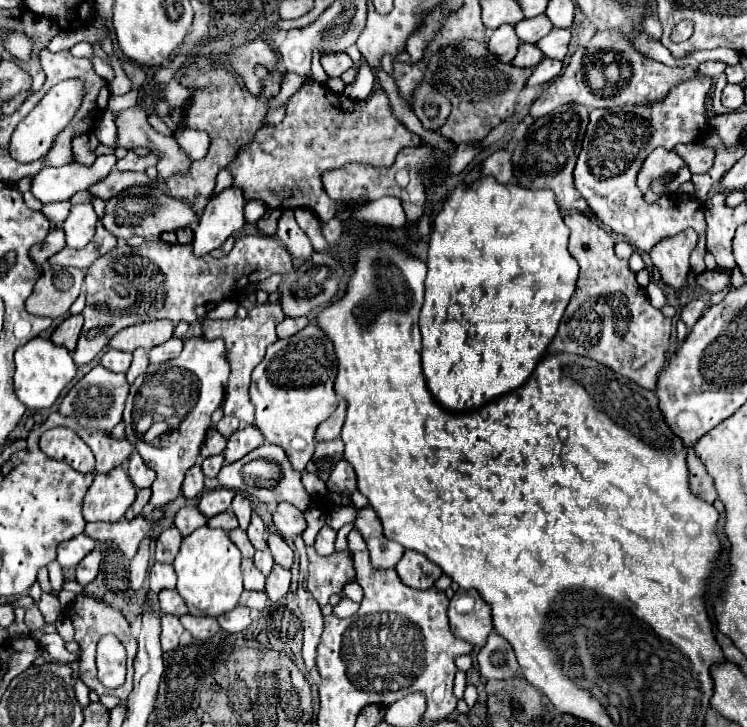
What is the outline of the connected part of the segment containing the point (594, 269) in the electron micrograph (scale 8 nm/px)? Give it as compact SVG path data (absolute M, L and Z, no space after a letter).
M567 213L565 223L571 229L569 253L579 263L579 279L575 295L559 323L559 331L547 353L575 353L589 357L619 375L635 381L645 389L655 389L671 337L671 319L657 311L643 287L635 281L635 273L627 261L615 257L615 239L583 213Z

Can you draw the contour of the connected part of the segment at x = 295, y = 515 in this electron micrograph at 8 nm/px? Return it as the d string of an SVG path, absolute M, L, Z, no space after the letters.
M279 503L277 509L273 511L273 525L285 539L293 539L295 535L301 535L305 531L305 519L303 513L289 505L289 503Z

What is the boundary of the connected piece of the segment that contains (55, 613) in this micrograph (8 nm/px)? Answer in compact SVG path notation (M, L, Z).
M43 593L43 595L41 595L41 601L37 603L37 607L39 607L39 611L47 617L47 623L55 623L57 617L61 615L61 603L59 603L59 599L57 599L55 595L51 595L51 593Z

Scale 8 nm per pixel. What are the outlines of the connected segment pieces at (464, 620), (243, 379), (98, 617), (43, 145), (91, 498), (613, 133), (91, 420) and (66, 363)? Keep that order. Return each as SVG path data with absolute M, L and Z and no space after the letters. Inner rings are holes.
M475 589L455 593L455 597L453 597L451 603L449 603L449 623L451 623L453 633L455 633L459 639L471 643L473 647L483 647L485 641L487 641L487 637L489 637L489 633L493 631L489 603L485 603ZM461 593L469 593L469 595L475 599L475 607L473 607L471 613L461 615L461 613L455 611L455 601L457 601L457 597L459 597Z
M265 303L265 305L255 305L245 319L233 317L227 321L203 321L203 335L205 339L223 339L225 341L225 357L231 367L229 375L229 385L227 385L227 395L223 399L223 411L225 415L233 415L243 423L253 423L253 405L249 401L247 389L251 383L251 371L257 367L257 363L263 359L265 349L275 343L275 327L285 319L281 305L275 303Z
M79 595L67 609L65 609L65 617L69 617L71 619L71 623L73 623L73 627L75 627L75 635L77 635L77 643L79 643L79 647L83 649L83 655L81 655L81 661L79 661L79 673L81 673L81 679L83 679L83 683L89 687L89 689L93 689L93 691L97 691L97 695L117 695L119 699L127 699L127 695L133 691L133 659L135 659L135 651L137 651L137 641L131 637L131 633L129 633L129 623L127 623L127 619L117 611L117 609L113 609L113 607L109 607L109 605L105 605L105 603L99 603L99 601L95 601L95 599L89 599L89 597L83 597L83 595ZM107 633L113 633L121 643L123 643L123 647L127 649L126 651L126 679L125 683L121 685L121 687L117 687L117 689L107 689L107 687L103 687L101 683L99 683L99 679L97 679L97 668L96 668L96 648L97 643L103 635L107 635Z
M77 79L61 81L55 87L51 87L49 93L39 101L39 105L15 127L9 143L11 157L21 163L31 163L41 159L49 151L55 135L71 121L73 113L81 105L81 97L83 97L83 83Z
M123 465L97 475L83 501L85 521L119 521L135 501L137 489Z
M697 75L689 81L683 81L675 85L663 101L657 101L653 105L631 105L631 107L617 107L617 109L595 109L591 111L591 121L583 139L583 149L579 153L577 165L575 165L575 187L583 195L583 199L589 203L593 215L613 233L625 237L629 243L633 243L639 251L649 251L657 241L677 235L685 231L687 227L695 229L699 235L699 243L695 247L695 255L691 257L691 271L699 273L701 261L705 257L705 215L703 215L703 203L695 197L685 199L683 195L661 195L657 201L647 203L645 197L641 197L641 189L637 189L637 173L641 171L641 165L645 157L657 149L675 149L679 143L699 143L709 133L709 117L705 115L705 99L707 91L711 87L711 78L705 75Z
M97 365L69 389L69 393L59 403L59 413L75 417L75 421L85 429L105 429L109 433L117 423L121 423L127 393L129 383L125 373L113 373L103 365Z
M35 337L15 351L15 395L27 409L47 409L55 403L63 387L75 377L77 365L65 347L53 345L51 339Z

